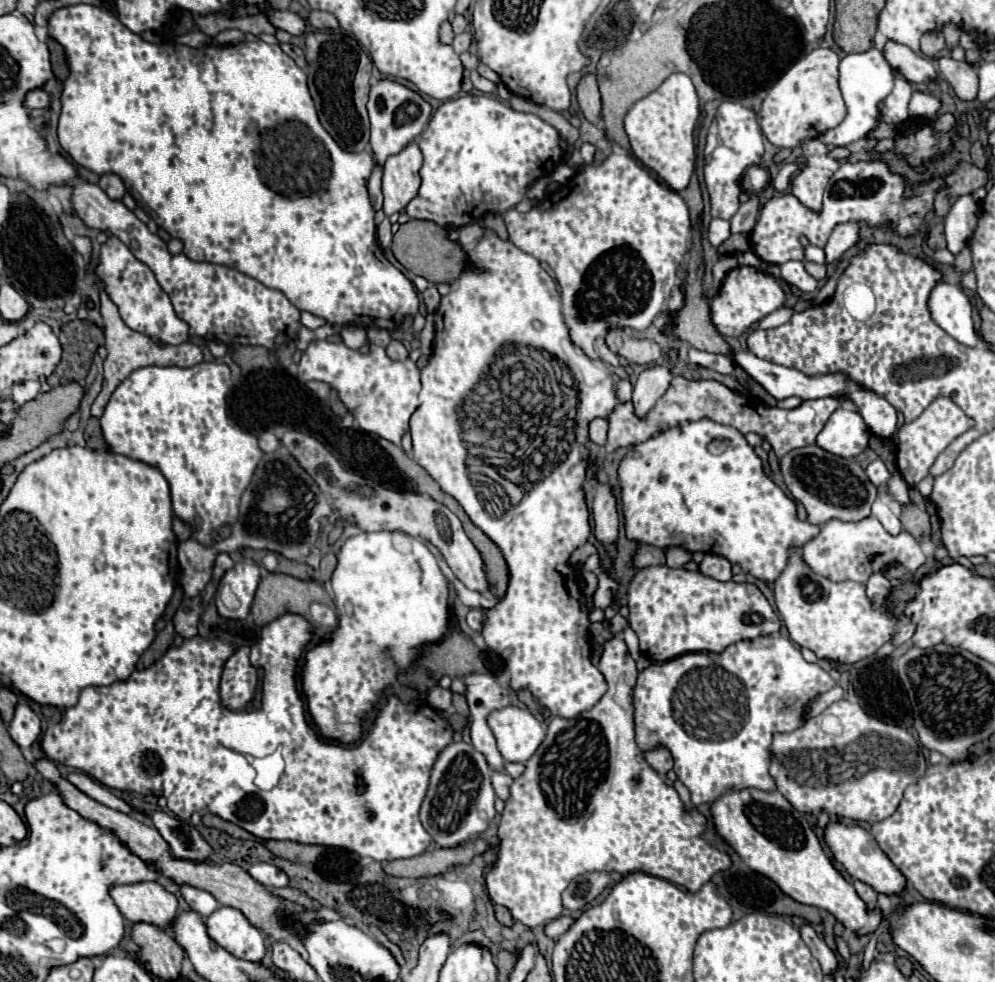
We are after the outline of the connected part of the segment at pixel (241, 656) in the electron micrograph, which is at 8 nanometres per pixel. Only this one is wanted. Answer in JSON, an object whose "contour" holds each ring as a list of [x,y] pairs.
{"contour":[[[237,647],[237,653],[225,663],[221,677],[221,701],[229,709],[245,707],[257,689],[257,671],[249,663],[249,649]]]}

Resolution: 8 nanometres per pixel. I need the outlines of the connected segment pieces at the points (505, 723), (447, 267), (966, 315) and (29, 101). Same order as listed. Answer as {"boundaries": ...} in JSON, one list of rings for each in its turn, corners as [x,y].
{"boundaries":[[[[513,705],[501,711],[493,711],[487,723],[505,761],[529,761],[545,737],[543,725],[527,709],[519,709]]],[[[409,221],[399,227],[393,235],[393,253],[405,269],[411,269],[417,275],[423,275],[431,283],[453,283],[463,271],[465,253],[457,243],[447,239],[447,229],[431,221]]],[[[939,283],[929,295],[929,311],[933,321],[953,339],[967,347],[977,347],[979,335],[973,329],[973,307],[957,285]]],[[[35,89],[35,91],[27,91],[23,105],[27,109],[45,109],[49,107],[49,95],[43,89]]]]}

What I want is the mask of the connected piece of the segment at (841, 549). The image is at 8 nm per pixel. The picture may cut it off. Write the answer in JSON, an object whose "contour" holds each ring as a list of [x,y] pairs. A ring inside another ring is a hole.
{"contour":[[[867,517],[859,523],[845,523],[837,519],[827,521],[821,527],[821,533],[803,545],[801,555],[807,567],[831,581],[851,579],[857,583],[867,583],[871,573],[877,573],[893,563],[901,563],[909,571],[917,571],[925,563],[925,555],[915,537],[911,537],[905,529],[899,535],[891,535],[875,517]]]}

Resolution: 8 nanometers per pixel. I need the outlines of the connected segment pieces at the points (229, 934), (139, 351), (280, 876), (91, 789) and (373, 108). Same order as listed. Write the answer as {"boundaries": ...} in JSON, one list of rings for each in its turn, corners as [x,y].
{"boundaries":[[[[219,907],[207,919],[207,933],[237,959],[259,963],[267,951],[261,931],[233,907]]],[[[105,287],[99,289],[99,313],[103,317],[103,333],[105,333],[105,349],[107,349],[107,359],[103,363],[105,369],[105,379],[103,379],[103,389],[97,395],[95,403],[91,405],[91,415],[93,417],[101,417],[103,409],[111,397],[111,393],[115,391],[115,387],[127,379],[133,371],[141,369],[141,367],[149,367],[149,365],[159,365],[159,367],[167,367],[167,365],[175,365],[175,367],[193,367],[197,363],[203,361],[203,351],[193,345],[193,343],[181,343],[181,345],[163,345],[153,341],[149,335],[143,335],[139,331],[129,329],[121,315],[119,309],[115,307],[115,303],[111,303]]],[[[255,863],[251,869],[249,869],[249,875],[259,881],[263,887],[267,889],[273,889],[273,887],[285,887],[289,883],[287,875],[277,869],[275,865],[271,863]]],[[[73,771],[73,773],[67,775],[67,779],[69,779],[79,791],[83,791],[85,795],[89,795],[91,799],[95,799],[95,801],[99,801],[99,803],[103,803],[103,805],[107,805],[107,807],[111,807],[111,809],[117,809],[117,811],[123,811],[123,813],[133,815],[133,809],[131,809],[125,801],[121,801],[119,797],[115,797],[109,789],[101,787],[101,785],[99,785],[97,781],[93,781],[89,775],[79,773],[79,771]]],[[[383,79],[371,87],[367,109],[371,119],[371,151],[379,167],[383,167],[387,157],[403,151],[407,143],[415,141],[431,117],[431,105],[419,93],[389,79]]]]}

